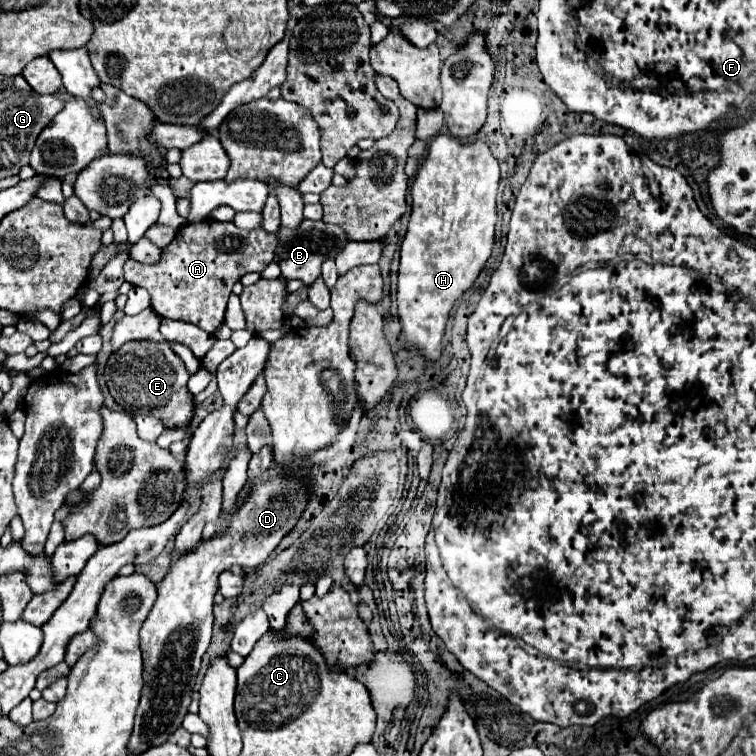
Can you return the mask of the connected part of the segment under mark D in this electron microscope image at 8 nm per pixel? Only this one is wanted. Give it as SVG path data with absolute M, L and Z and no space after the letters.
M277 475L273 481L267 483L259 483L251 489L251 493L247 495L243 507L239 507L231 521L229 527L225 529L225 533L215 535L211 541L201 543L193 553L187 553L185 557L173 561L169 573L165 575L165 579L157 585L157 601L153 605L153 609L149 611L149 617L145 619L143 627L141 627L141 653L145 659L145 667L143 667L143 693L141 693L141 703L137 707L137 715L135 715L135 727L131 733L131 739L127 743L127 751L133 755L141 755L143 751L147 751L149 747L157 747L163 745L169 739L169 727L171 733L175 733L177 727L181 727L183 717L189 711L189 703L191 703L191 693L193 693L193 685L195 685L195 675L199 671L199 663L203 653L207 651L209 643L211 643L211 625L213 625L213 595L217 593L217 577L231 569L233 565L239 567L257 567L261 565L271 551L279 545L279 541L295 527L301 511L305 509L307 503L307 489L311 485L305 479L295 479L295 477L287 477L287 475Z

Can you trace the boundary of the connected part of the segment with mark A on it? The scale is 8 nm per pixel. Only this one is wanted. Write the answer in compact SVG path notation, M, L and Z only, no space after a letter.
M205 219L197 225L187 223L185 227L181 227L175 235L175 241L171 241L171 245L167 245L167 249L163 249L163 257L157 265L143 265L143 263L137 263L135 259L127 259L125 281L133 287L143 287L149 291L151 309L157 315L191 323L191 325L213 335L215 329L223 323L223 315L225 315L227 299L231 295L231 287L245 273L251 273L251 271L261 273L273 261L275 249L277 249L277 235L275 233L267 233L263 229L245 231L245 229L235 227L235 223L221 223L215 219Z

